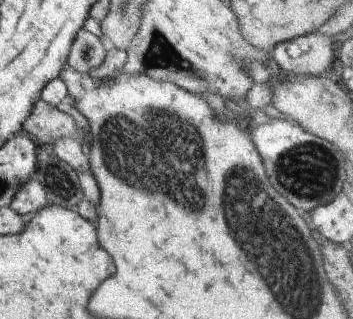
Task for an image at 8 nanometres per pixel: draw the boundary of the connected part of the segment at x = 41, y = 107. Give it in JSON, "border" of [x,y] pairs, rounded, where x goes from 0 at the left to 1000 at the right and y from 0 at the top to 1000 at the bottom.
{"border":[[[113,307],[91,339],[85,361],[65,386],[68,411],[105,426],[119,451],[147,451],[173,429],[210,423],[224,442],[224,426],[241,420],[215,398],[212,373],[176,351],[159,332],[133,326]]]}

